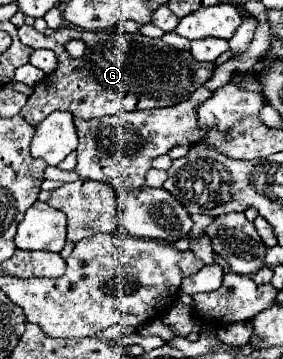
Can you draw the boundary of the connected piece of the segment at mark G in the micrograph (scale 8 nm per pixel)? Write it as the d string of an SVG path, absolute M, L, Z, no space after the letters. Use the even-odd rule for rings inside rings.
M23 24L19 28L19 40L31 48L49 48L57 56L57 68L35 86L27 104L19 112L31 126L37 126L55 110L67 110L75 118L89 120L131 110L173 106L187 100L215 70L213 62L197 62L191 52L175 50L163 40L147 38L139 32L89 32L75 26L63 26L45 36L33 26ZM71 38L79 38L87 44L85 54L79 60L71 60L63 48Z

